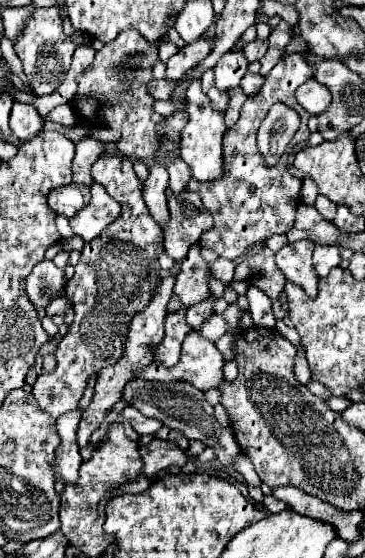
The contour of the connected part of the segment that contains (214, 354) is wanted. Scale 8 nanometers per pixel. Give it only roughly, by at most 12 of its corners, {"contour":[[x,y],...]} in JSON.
{"contour":[[198,331],[182,343],[178,365],[152,363],[136,377],[184,379],[206,391],[222,385],[226,359]]}

